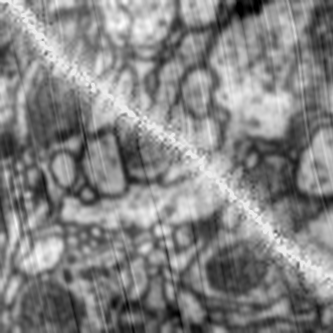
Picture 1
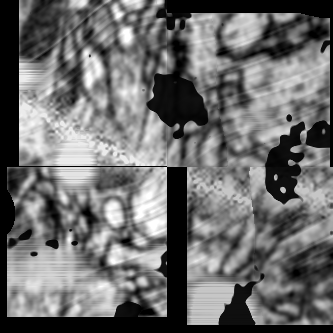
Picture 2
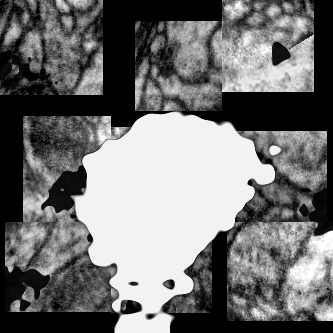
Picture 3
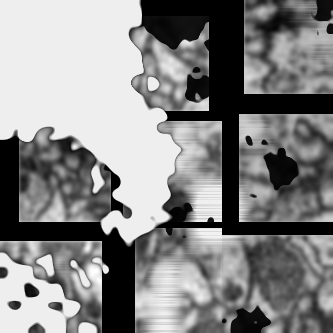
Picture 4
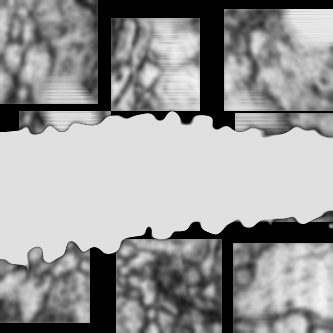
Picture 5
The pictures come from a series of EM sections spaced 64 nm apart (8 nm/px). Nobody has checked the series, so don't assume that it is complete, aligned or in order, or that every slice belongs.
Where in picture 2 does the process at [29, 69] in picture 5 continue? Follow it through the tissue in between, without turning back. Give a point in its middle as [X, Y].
[92, 70]

